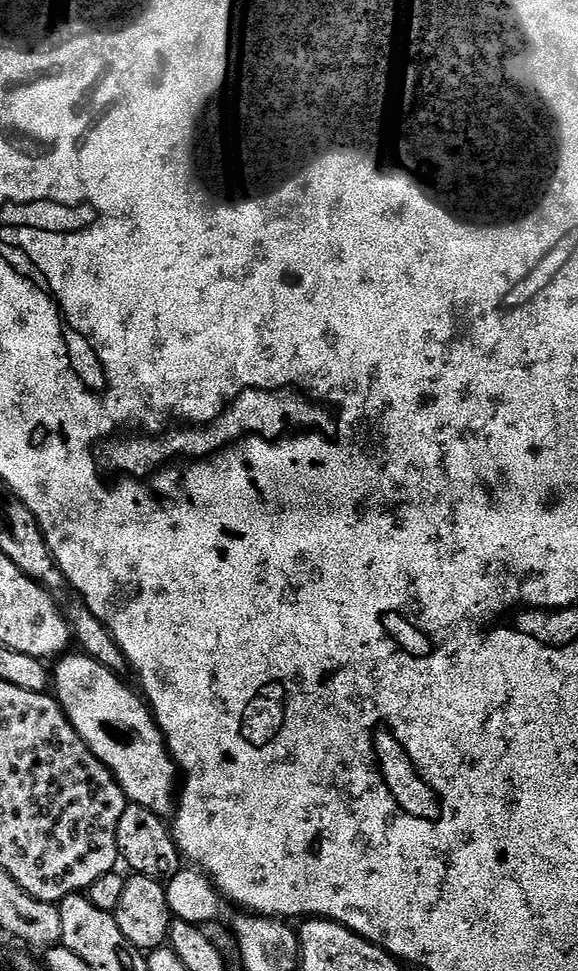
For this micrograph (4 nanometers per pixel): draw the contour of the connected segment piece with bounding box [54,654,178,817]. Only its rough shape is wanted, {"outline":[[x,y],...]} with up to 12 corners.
{"outline":[[89,656],[54,695],[131,803],[167,817],[178,769],[152,709]]}

